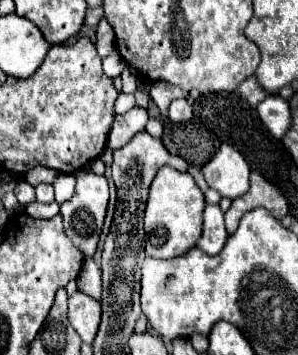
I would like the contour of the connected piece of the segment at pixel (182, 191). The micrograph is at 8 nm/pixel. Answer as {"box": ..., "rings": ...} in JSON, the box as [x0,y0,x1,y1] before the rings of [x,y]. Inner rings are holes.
{"box":[144,166,204,258],"rings":[[[170,166],[160,168],[150,184],[148,206],[144,212],[146,254],[152,258],[176,258],[194,248],[202,232],[202,210],[204,194],[196,186],[194,178]]]}

